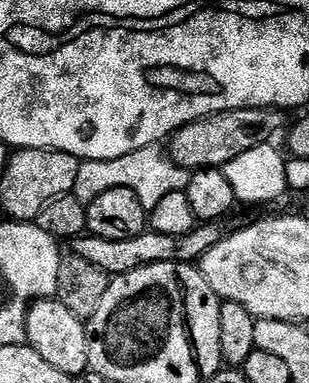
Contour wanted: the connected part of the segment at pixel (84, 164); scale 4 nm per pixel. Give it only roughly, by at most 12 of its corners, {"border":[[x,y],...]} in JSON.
{"border":[[162,146],[81,161],[72,193],[88,205],[136,191],[148,213],[191,171]]}

